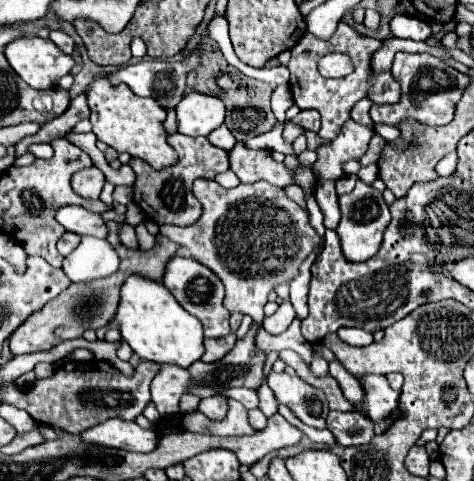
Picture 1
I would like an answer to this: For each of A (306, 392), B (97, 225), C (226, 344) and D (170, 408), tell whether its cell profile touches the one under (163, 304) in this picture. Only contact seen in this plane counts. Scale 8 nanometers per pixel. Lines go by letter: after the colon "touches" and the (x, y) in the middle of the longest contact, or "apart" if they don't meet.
A: apart
B: apart
C: touches (203, 347)
D: touches (173, 364)

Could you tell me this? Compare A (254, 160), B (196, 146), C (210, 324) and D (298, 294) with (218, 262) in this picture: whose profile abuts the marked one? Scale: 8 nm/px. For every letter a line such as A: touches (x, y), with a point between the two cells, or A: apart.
A: touches (264, 181)
B: touches (196, 199)
C: touches (218, 277)
D: touches (302, 264)

